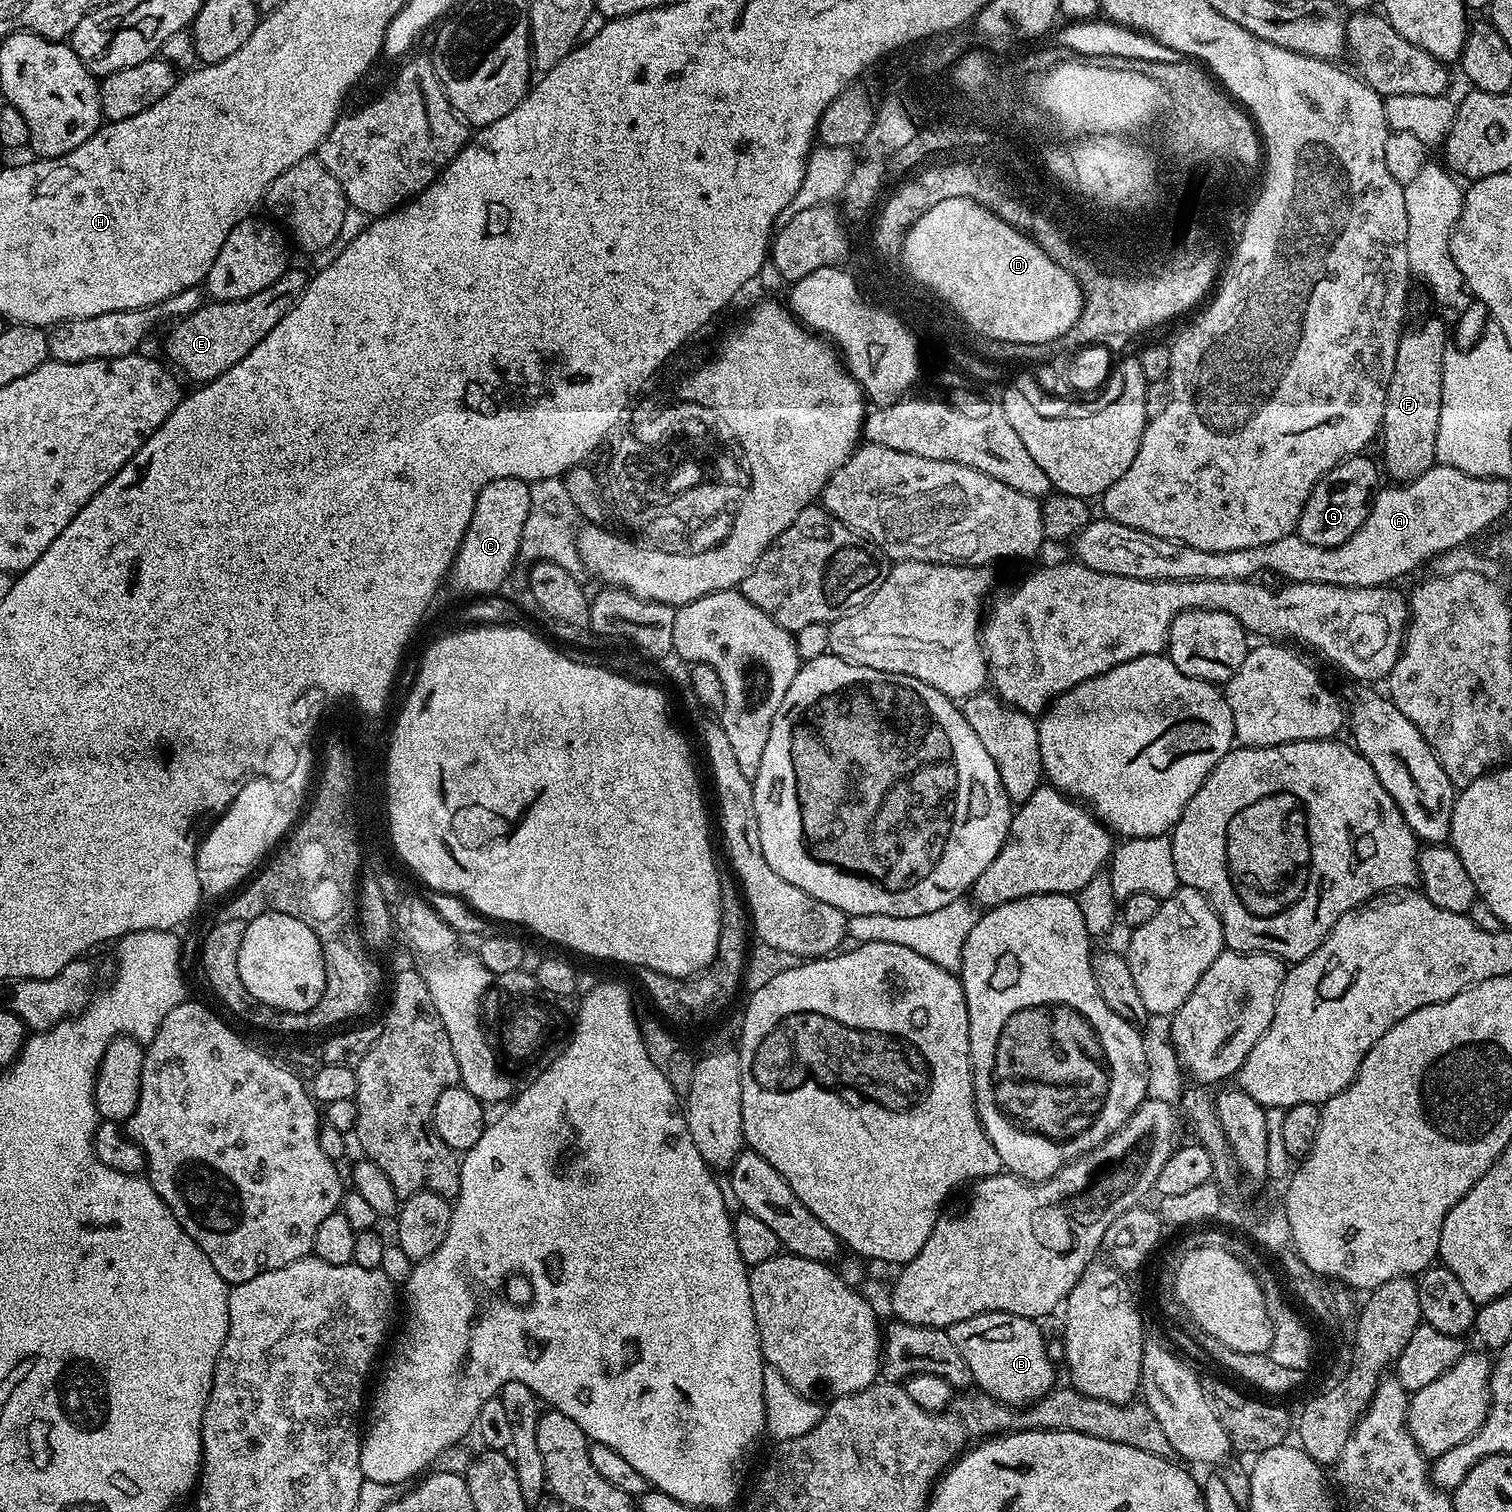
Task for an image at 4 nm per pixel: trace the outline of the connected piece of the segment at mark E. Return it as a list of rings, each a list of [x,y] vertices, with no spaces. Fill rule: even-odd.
[[[292,266],[280,275],[278,282],[270,282],[266,290],[250,294],[250,298],[201,303],[198,310],[173,323],[176,325],[164,344],[167,363],[173,369],[181,368],[190,379],[200,380],[196,382],[217,380],[222,373],[230,370],[230,366],[242,362],[242,358],[246,358],[246,354],[250,354],[250,350],[254,350],[254,346],[258,346],[258,342],[262,342],[262,338],[266,338],[278,322],[282,322],[285,314],[296,305],[305,283],[306,276]]]

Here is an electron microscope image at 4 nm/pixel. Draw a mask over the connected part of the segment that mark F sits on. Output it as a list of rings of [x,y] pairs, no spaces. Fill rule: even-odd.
[[[1436,316],[1413,328],[1411,325],[1400,337],[1398,354],[1394,358],[1394,374],[1390,374],[1390,386],[1386,390],[1386,410],[1380,423],[1382,440],[1384,436],[1382,468],[1387,475],[1389,472],[1393,476],[1393,481],[1407,482],[1418,478],[1436,463],[1445,351],[1444,324]]]

